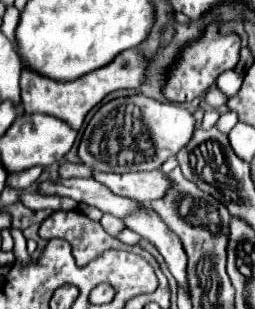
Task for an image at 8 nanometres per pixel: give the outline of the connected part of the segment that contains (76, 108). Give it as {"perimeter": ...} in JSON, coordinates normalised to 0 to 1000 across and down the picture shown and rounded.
{"perimeter":[[[502,162],[455,181],[424,220],[392,220],[392,233],[353,233],[345,246],[322,246],[282,265],[220,265],[204,252],[157,246],[149,233],[110,227],[102,214],[86,220],[86,252],[78,252],[78,285],[86,285],[86,337],[94,362],[157,362],[157,369],[196,369],[220,375],[251,395],[267,395],[282,414],[314,414],[337,369],[392,337],[431,298],[455,291],[541,291],[565,272],[565,239],[573,239],[580,188],[549,162]]]}

